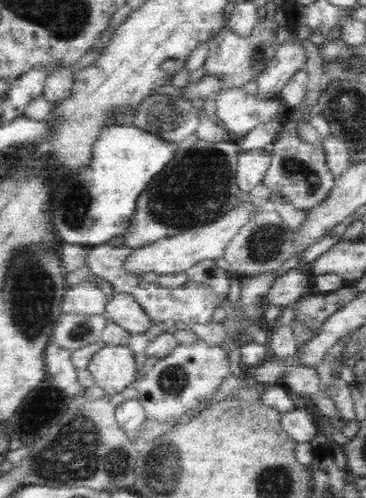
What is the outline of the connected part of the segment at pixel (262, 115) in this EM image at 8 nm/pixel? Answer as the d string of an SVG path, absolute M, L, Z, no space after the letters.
M227 85L217 91L214 96L215 110L213 110L213 116L211 118L216 122L223 130L228 133L245 134L249 132L253 126L257 126L259 122L264 122L275 112L281 112L285 115L288 108L279 99L275 100L259 100L251 93L248 93L240 85Z

